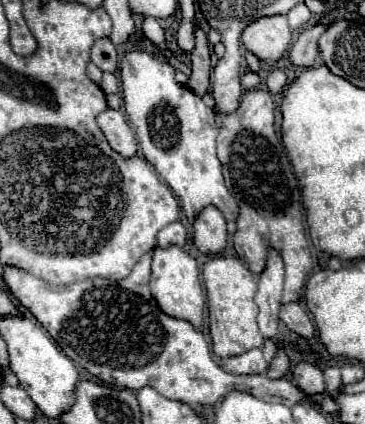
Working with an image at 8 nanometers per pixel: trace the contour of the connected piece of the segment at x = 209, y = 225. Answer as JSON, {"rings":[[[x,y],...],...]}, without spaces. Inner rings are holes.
{"rings":[[[207,205],[193,221],[193,241],[203,253],[223,253],[227,245],[227,227],[221,211]]]}

